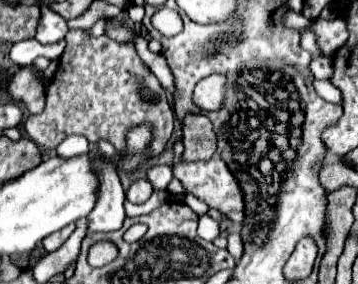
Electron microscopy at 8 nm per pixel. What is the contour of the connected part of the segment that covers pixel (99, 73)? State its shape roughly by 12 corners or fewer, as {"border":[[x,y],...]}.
{"border":[[67,33],[47,105],[25,131],[125,147],[151,121],[153,155],[173,105],[133,43]]}

